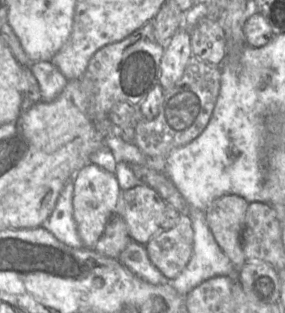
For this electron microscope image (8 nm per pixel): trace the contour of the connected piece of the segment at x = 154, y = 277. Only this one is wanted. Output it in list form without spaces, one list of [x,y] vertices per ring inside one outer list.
[[[131,241],[118,260],[133,274],[150,284],[161,285],[169,282],[150,261],[145,245]]]

